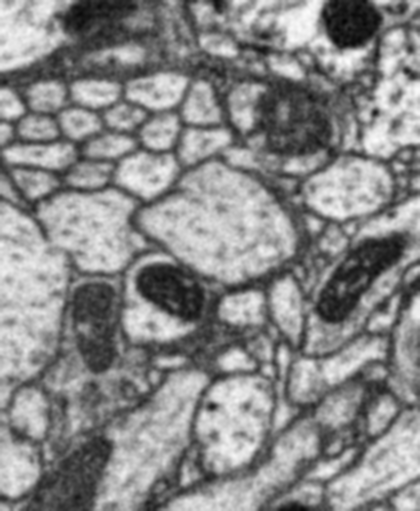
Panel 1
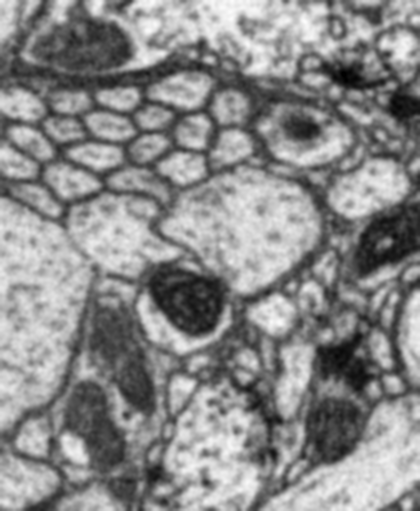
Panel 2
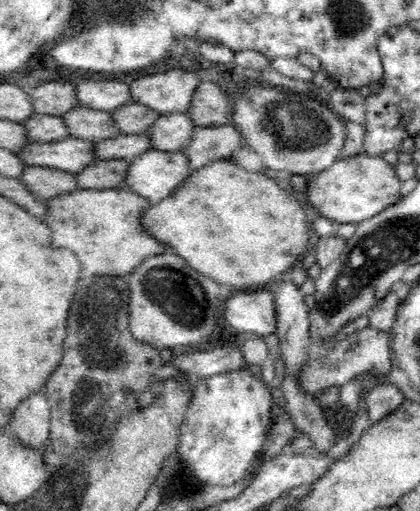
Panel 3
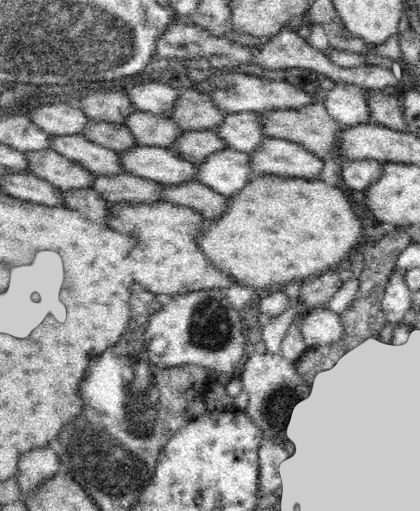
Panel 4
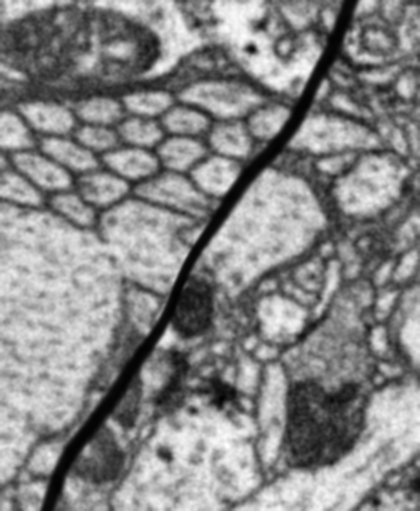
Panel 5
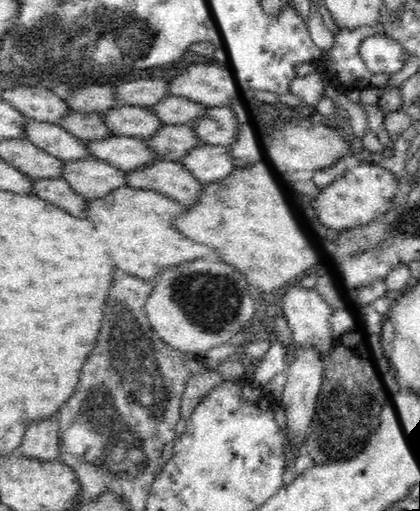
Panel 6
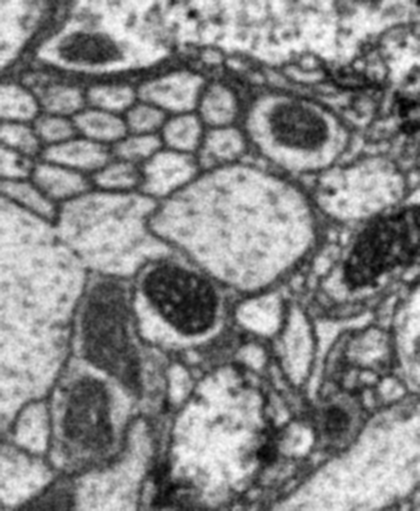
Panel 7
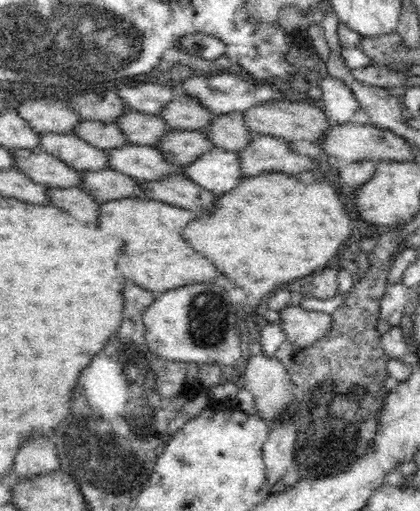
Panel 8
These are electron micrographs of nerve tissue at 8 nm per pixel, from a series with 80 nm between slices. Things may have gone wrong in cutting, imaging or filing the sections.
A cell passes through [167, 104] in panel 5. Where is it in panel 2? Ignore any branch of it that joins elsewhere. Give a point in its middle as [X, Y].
[124, 100]

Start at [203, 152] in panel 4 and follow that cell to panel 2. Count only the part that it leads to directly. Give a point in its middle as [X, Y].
[148, 147]

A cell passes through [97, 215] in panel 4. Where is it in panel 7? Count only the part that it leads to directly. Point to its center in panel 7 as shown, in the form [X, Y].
[23, 192]

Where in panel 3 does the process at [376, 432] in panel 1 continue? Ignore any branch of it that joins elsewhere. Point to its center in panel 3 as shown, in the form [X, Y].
[384, 398]

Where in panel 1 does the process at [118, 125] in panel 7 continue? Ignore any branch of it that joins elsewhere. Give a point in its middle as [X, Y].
[79, 125]

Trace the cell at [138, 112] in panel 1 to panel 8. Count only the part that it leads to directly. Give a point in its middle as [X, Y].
[185, 113]

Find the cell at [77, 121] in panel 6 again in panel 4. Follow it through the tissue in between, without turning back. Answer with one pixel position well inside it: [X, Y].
[117, 136]

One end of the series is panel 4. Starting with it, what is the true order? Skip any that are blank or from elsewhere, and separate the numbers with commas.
4, 8, 5, 6, 2, 7, 3, 1

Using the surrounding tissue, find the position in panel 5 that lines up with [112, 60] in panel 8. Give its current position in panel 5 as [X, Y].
[123, 66]

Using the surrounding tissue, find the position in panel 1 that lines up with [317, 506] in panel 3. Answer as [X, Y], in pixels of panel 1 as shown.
[317, 506]

